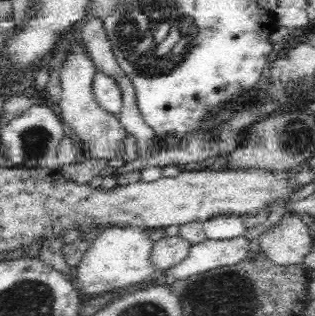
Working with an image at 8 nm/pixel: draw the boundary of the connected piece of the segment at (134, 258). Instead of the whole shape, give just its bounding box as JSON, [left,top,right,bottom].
[73,226,154,300]

